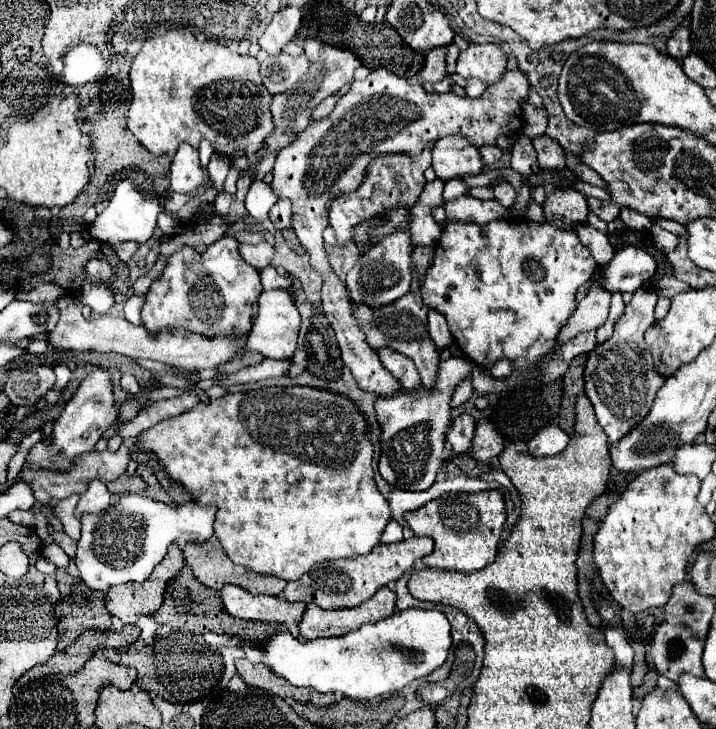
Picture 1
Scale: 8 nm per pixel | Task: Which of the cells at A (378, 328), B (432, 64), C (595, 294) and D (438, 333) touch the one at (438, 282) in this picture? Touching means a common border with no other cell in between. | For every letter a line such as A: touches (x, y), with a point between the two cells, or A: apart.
A: touches (422, 300)
B: apart
C: touches (566, 323)
D: touches (446, 322)

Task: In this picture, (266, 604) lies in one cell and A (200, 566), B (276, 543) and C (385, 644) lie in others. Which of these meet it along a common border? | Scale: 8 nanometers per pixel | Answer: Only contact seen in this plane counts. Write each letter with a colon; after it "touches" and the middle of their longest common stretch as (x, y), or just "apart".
A: touches (249, 590)
B: apart
C: touches (288, 630)

